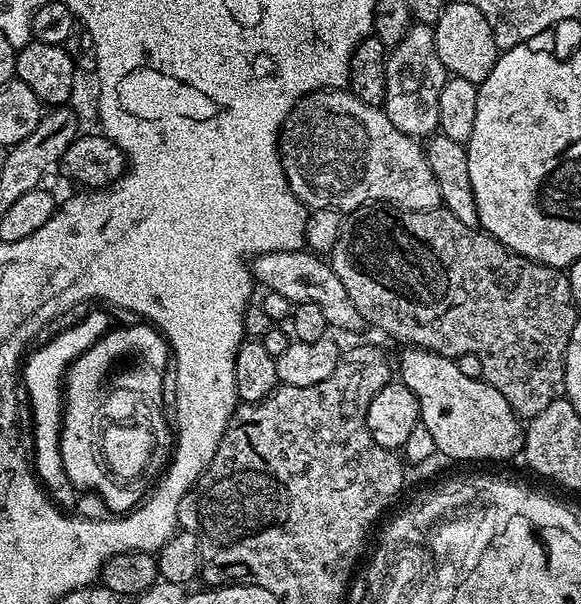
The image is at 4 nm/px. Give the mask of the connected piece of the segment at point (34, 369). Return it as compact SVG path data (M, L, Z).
M87 317L79 329L71 329L71 333L63 333L55 345L39 353L35 361L31 361L27 381L31 384L31 397L35 397L35 418L39 420L39 470L41 473L63 473L59 461L59 453L55 453L55 420L61 416L61 390L63 378L68 365L79 356L88 352L103 337L103 332L113 323L108 317Z

